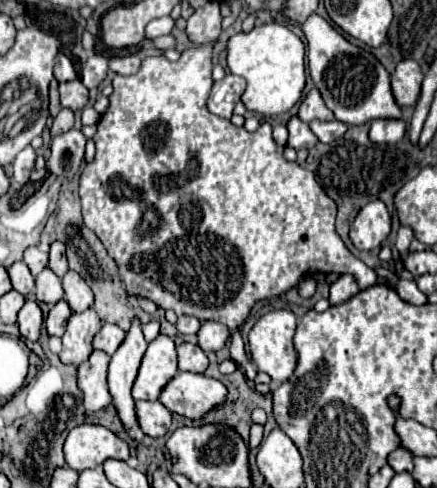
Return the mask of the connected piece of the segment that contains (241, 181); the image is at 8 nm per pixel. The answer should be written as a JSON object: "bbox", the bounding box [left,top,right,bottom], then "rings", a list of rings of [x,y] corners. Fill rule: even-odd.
{"bbox":[80,42,378,336],"rings":[[[208,42],[202,46],[194,46],[182,52],[182,56],[176,62],[168,62],[164,56],[148,56],[142,60],[142,68],[136,74],[130,76],[116,76],[114,78],[114,92],[110,96],[108,110],[100,116],[98,132],[94,134],[96,142],[96,154],[92,162],[86,162],[82,174],[80,174],[80,200],[82,200],[82,216],[84,224],[96,232],[96,236],[102,240],[108,254],[116,260],[120,278],[126,286],[128,294],[134,294],[138,298],[150,298],[164,310],[174,310],[176,314],[188,314],[196,316],[198,320],[214,320],[228,330],[232,330],[232,336],[240,336],[240,328],[244,320],[250,314],[250,308],[254,302],[264,298],[276,298],[284,294],[286,290],[298,286],[300,278],[310,276],[312,272],[338,272],[338,274],[352,274],[360,286],[360,290],[370,288],[376,284],[378,276],[372,268],[368,268],[362,260],[358,260],[340,240],[340,236],[334,230],[334,218],[336,218],[336,204],[332,198],[320,190],[314,174],[296,162],[288,162],[284,158],[284,146],[274,144],[272,138],[272,126],[268,122],[262,122],[256,132],[248,132],[246,128],[234,126],[230,120],[214,116],[206,108],[206,100],[212,88],[212,48],[216,42]],[[168,246],[168,258],[160,258],[162,250]]]}

